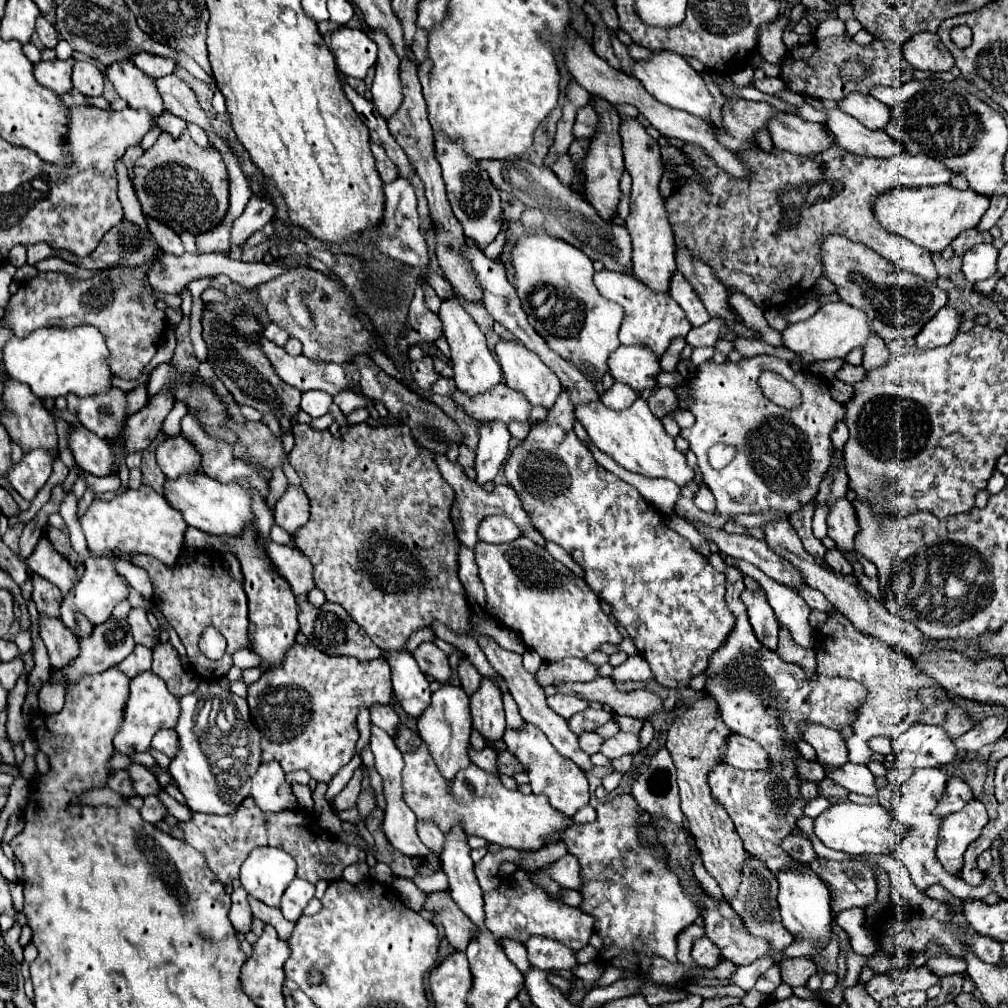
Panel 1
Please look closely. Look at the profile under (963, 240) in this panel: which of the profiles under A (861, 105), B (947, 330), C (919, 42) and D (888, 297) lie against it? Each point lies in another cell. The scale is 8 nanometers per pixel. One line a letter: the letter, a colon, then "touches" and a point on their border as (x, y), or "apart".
A: apart
B: apart
C: apart
D: apart

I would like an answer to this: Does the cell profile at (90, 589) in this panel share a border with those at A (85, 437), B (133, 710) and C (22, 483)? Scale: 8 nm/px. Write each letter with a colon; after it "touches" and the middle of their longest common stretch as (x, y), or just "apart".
A: apart
B: apart
C: apart

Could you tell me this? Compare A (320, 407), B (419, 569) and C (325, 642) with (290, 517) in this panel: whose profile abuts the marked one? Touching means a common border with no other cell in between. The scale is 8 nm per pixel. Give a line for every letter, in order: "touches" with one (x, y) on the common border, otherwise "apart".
A: apart
B: touches (308, 509)
C: apart

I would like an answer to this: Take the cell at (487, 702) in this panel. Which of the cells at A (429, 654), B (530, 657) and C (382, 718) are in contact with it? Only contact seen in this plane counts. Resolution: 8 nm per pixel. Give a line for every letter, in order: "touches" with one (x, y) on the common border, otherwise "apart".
A: apart
B: apart
C: apart

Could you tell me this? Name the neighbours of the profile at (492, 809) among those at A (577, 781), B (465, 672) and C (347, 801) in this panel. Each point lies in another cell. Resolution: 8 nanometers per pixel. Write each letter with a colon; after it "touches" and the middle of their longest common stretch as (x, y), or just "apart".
A: touches (551, 805)
B: apart
C: apart

